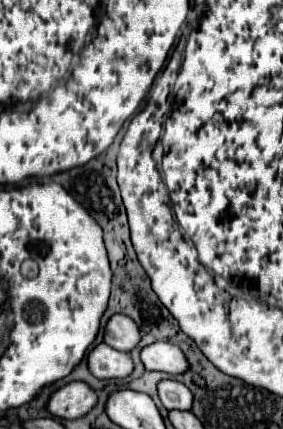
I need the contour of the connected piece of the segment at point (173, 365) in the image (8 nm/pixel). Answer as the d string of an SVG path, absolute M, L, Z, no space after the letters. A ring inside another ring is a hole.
M155 342L143 348L141 360L147 370L159 370L167 374L183 374L189 370L189 362L183 350L169 342Z

